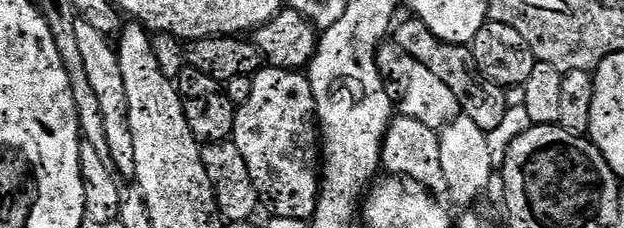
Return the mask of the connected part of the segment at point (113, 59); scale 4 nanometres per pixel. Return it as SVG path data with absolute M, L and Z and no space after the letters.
M76 23L78 49L86 67L86 77L98 95L102 107L102 120L106 123L106 142L110 144L111 166L121 179L132 180L136 177L134 168L134 136L130 136L128 109L126 108L126 87L122 81L122 68L118 64L116 46L102 32L96 31L91 24Z

